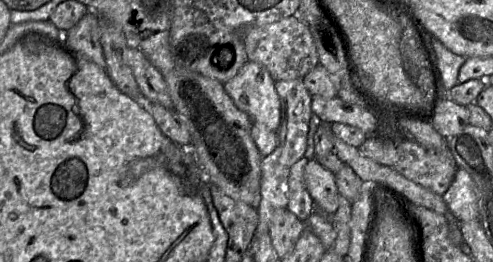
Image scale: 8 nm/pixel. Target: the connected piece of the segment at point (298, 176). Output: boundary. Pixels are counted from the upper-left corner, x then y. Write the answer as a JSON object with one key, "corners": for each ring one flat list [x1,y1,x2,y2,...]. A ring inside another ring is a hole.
{"corners":[[306,157,299,159,291,166,288,178,289,202,287,208,303,223,315,210,315,203,304,182,304,169,309,161]]}

